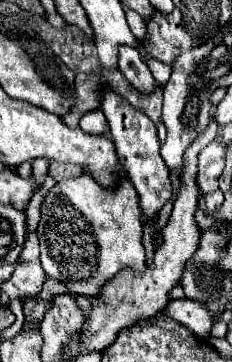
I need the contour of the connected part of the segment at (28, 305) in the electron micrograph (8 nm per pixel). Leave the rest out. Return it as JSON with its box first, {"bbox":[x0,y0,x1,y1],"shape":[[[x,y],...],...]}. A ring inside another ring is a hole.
{"bbox":[24,300,48,322],"shape":[[[28,300],[24,302],[24,312],[26,312],[26,320],[28,322],[40,322],[46,314],[46,308],[48,308],[48,302],[42,302],[42,300]]]}

